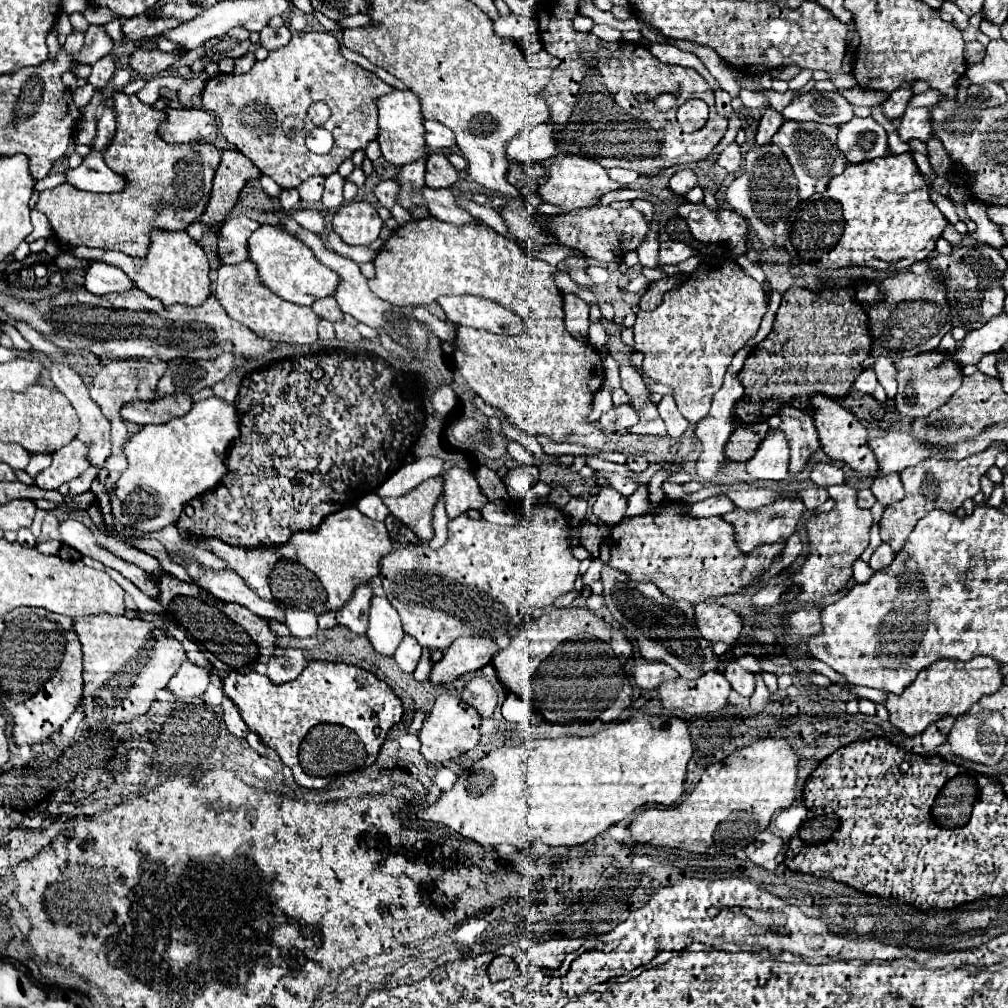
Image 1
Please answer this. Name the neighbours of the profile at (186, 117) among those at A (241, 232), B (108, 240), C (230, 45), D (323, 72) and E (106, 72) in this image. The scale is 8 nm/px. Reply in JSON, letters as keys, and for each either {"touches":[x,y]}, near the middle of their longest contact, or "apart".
{"A":"apart","B":{"touches":[176,143]},"C":"apart","D":{"touches":[213,116]},"E":"apart"}

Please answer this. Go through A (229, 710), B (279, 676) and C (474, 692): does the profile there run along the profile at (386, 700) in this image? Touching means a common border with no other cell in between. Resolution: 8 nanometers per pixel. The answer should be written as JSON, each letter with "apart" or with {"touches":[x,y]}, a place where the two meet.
{"A":{"touches":[238,711]},"B":{"touches":[287,681]},"C":"apart"}

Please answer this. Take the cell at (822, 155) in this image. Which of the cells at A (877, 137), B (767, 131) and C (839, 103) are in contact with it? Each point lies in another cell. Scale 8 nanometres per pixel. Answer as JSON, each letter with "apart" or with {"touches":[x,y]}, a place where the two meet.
{"A":{"touches":[838,149]},"B":{"touches":[776,132]},"C":{"touches":[811,122]}}

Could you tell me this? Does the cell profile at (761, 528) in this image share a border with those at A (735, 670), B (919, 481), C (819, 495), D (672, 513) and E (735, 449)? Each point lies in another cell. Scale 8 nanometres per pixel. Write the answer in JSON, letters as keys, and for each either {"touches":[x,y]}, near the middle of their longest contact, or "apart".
{"A":"apart","B":"apart","C":{"touches":[801,501]},"D":{"touches":[737,543]},"E":"apart"}

